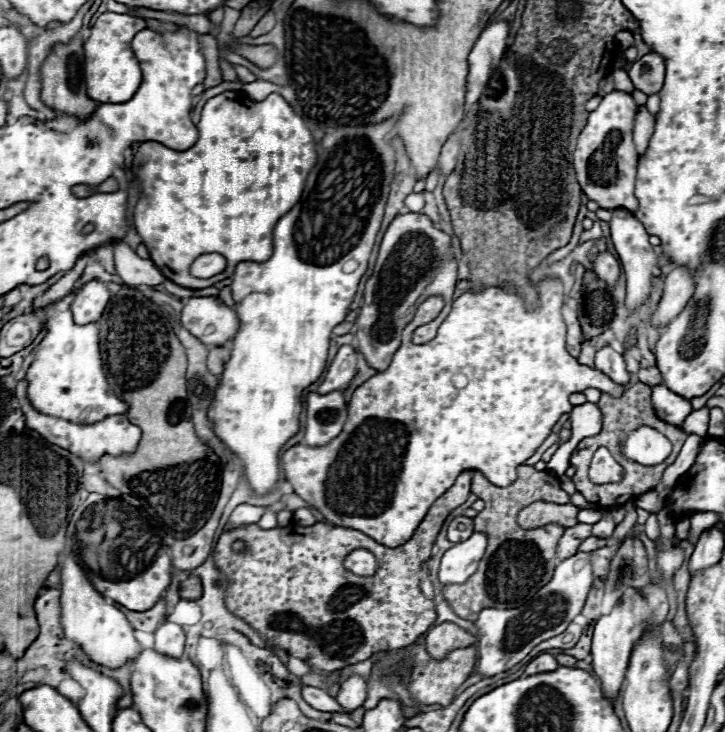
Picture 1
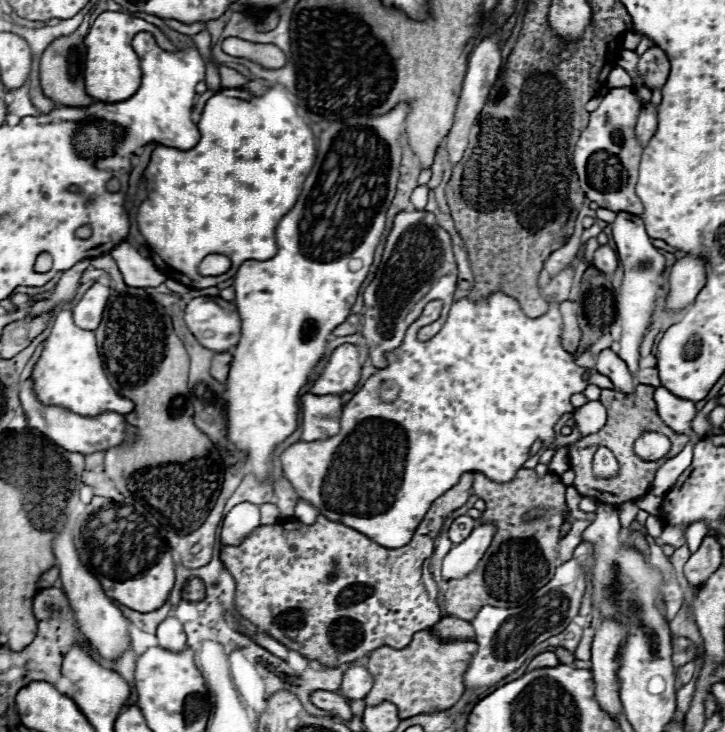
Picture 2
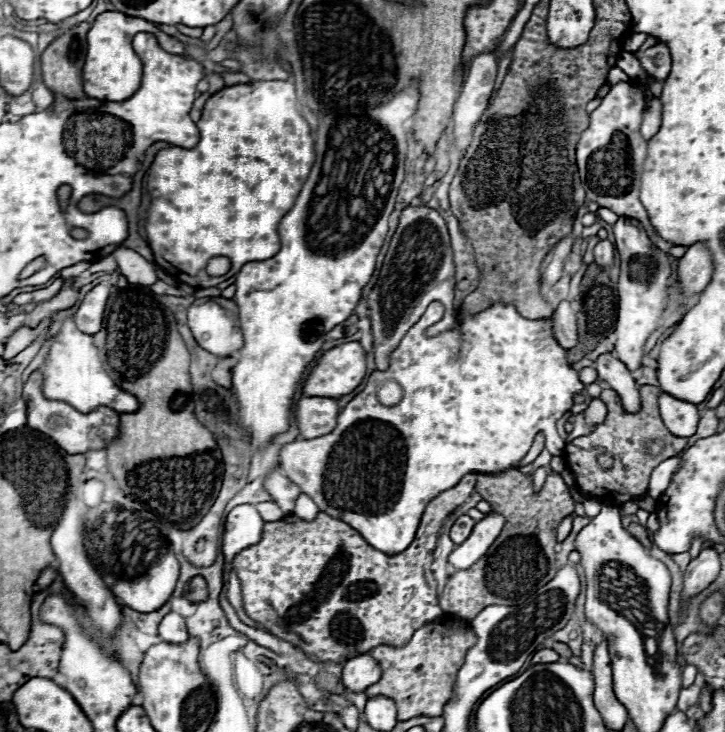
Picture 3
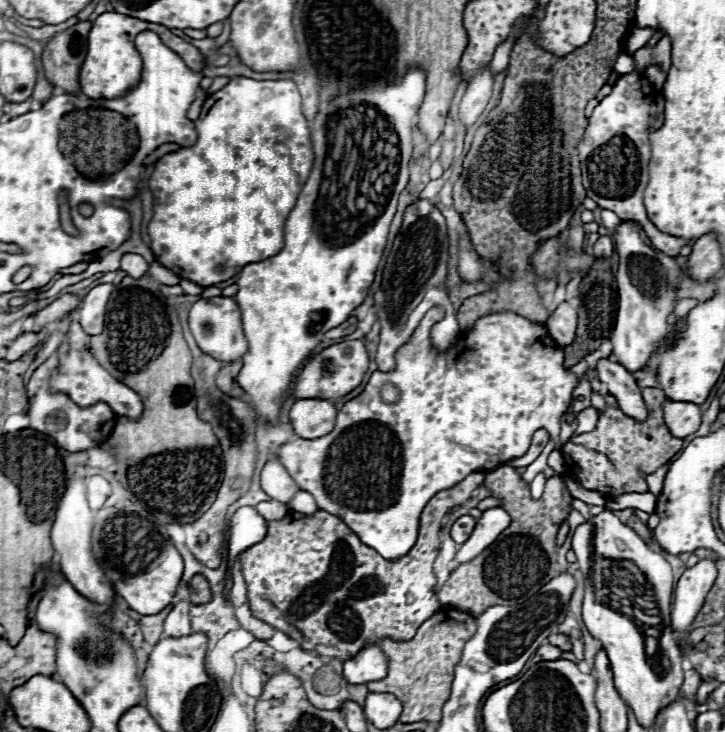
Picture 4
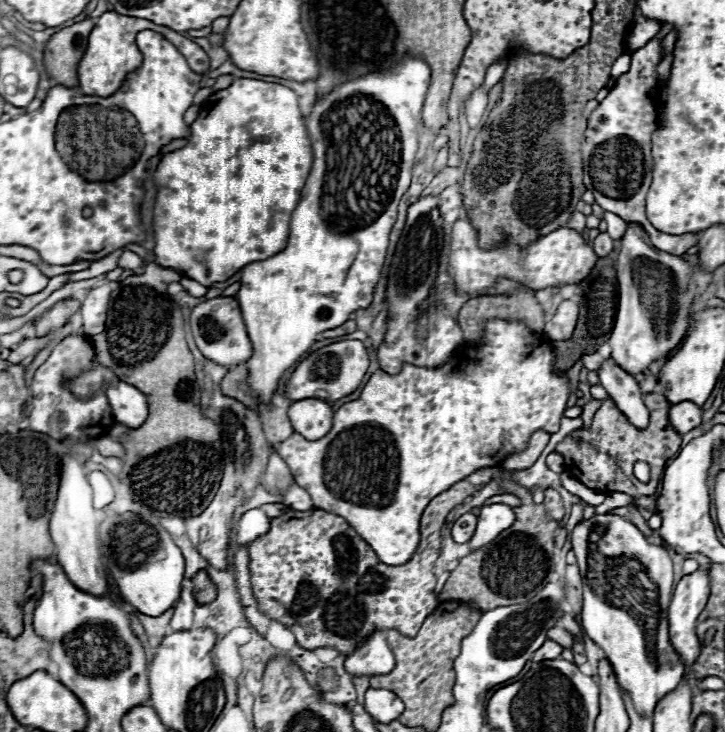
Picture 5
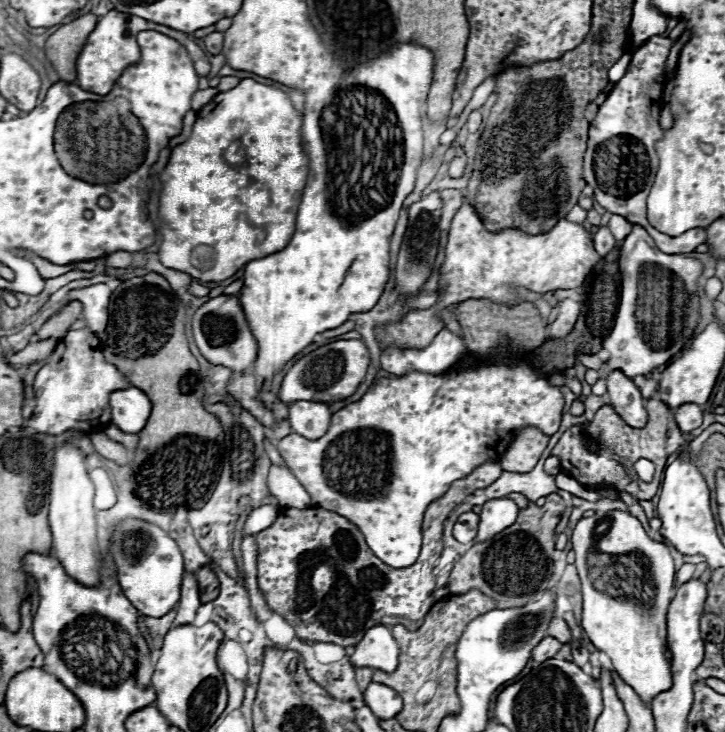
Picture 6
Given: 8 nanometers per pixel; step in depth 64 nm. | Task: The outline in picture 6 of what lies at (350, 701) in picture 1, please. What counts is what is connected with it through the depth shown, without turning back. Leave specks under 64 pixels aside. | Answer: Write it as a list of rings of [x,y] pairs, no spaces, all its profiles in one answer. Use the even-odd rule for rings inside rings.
[[[374,626],[356,644],[350,664],[354,668],[372,668],[382,672],[394,672],[398,666],[400,648],[390,634],[390,626]]]

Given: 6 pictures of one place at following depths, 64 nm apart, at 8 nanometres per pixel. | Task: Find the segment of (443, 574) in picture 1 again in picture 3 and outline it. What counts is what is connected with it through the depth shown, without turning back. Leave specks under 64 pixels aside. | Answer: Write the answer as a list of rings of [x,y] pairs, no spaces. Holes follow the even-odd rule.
[[[488,514],[480,522],[476,522],[472,534],[460,546],[456,546],[448,556],[448,564],[452,564],[454,572],[460,572],[476,564],[476,560],[480,560],[480,556],[484,556],[484,552],[492,546],[502,526],[504,518],[500,514]]]

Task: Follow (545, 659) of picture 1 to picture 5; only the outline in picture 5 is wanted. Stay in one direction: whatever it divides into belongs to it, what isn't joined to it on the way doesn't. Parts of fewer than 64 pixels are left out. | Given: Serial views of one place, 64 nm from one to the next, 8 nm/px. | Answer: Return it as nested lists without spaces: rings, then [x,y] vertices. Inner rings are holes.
[[[546,640],[536,652],[534,652],[534,662],[542,662],[542,660],[554,660],[554,658],[558,658],[560,656],[560,652],[562,652],[562,646],[558,646],[556,642],[552,642],[552,640]]]

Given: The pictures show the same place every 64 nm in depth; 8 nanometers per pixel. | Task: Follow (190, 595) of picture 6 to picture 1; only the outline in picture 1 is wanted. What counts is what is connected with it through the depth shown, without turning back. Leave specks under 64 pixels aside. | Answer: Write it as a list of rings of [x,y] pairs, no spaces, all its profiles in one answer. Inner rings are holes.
[[[164,622],[156,630],[156,642],[154,642],[156,652],[172,658],[182,658],[184,652],[184,632],[178,624],[174,622]]]

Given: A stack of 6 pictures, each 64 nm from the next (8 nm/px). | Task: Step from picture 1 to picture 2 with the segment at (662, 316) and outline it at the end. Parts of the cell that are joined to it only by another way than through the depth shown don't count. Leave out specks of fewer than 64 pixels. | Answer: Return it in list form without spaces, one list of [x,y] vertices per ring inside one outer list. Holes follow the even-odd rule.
[[[684,256],[682,260],[676,260],[668,280],[670,280],[670,294],[664,308],[670,312],[678,312],[686,308],[690,302],[694,302],[696,294],[702,290],[706,282],[704,260],[692,256]]]

